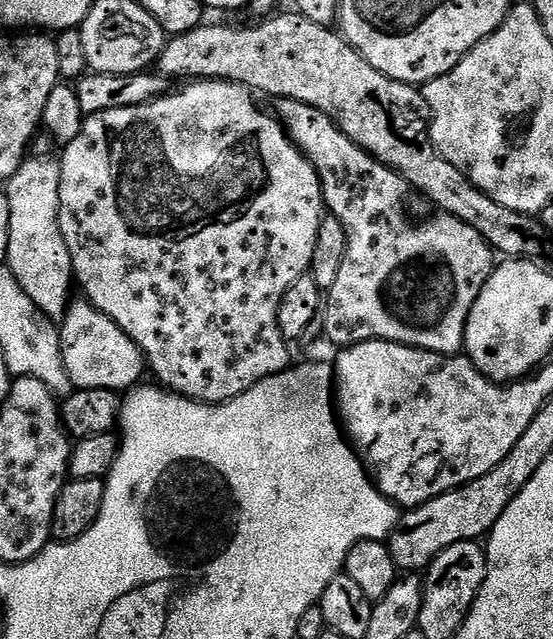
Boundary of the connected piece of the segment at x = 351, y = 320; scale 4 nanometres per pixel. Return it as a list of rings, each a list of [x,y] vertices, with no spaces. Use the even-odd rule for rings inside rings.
[[[291,98],[277,99],[276,106],[276,117],[283,130],[316,168],[325,209],[344,224],[348,236],[344,264],[340,264],[340,272],[336,272],[336,284],[332,284],[325,295],[324,309],[320,314],[324,338],[326,334],[334,348],[384,340],[437,354],[457,355],[466,340],[466,321],[472,312],[472,304],[476,304],[495,268],[495,251],[476,228],[468,228],[468,224],[450,214],[438,212],[427,222],[413,222],[406,211],[406,201],[412,197],[410,185],[395,170],[377,162],[367,150],[361,150],[355,142],[348,140],[338,125],[324,116],[324,112]]]

